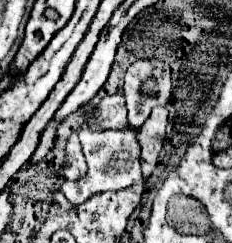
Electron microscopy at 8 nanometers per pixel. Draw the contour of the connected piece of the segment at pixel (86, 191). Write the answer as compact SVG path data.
M82 130L80 144L82 144L82 152L84 152L84 158L88 164L88 172L82 178L78 178L76 182L62 184L62 192L72 206L84 204L90 196L94 196L98 192L128 188L142 178L140 156L98 156L98 146L94 146L94 130Z

